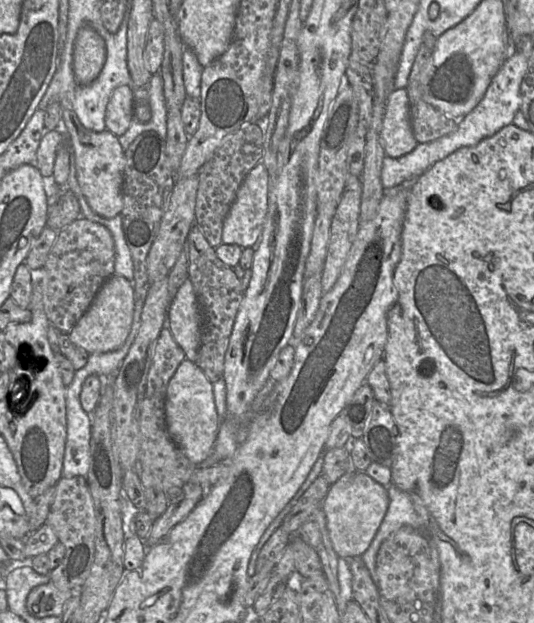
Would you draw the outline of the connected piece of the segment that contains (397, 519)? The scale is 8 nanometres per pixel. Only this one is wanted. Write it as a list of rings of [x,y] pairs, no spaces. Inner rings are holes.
[[[393,484],[387,487],[387,493],[389,497],[387,512],[370,546],[361,555],[376,585],[378,583],[376,557],[382,542],[398,529],[405,526],[411,526],[414,529],[425,529],[425,521],[416,511],[409,494]]]

